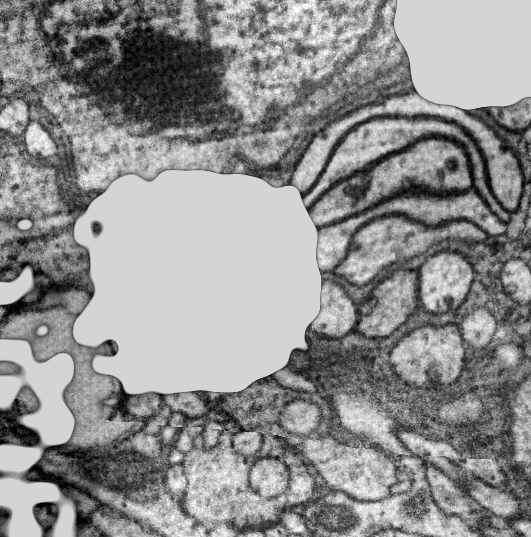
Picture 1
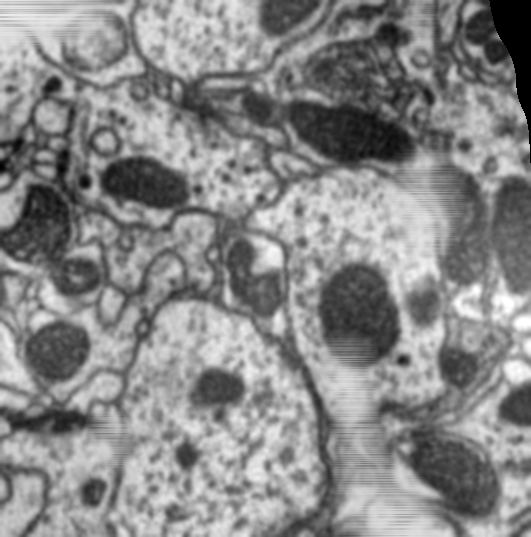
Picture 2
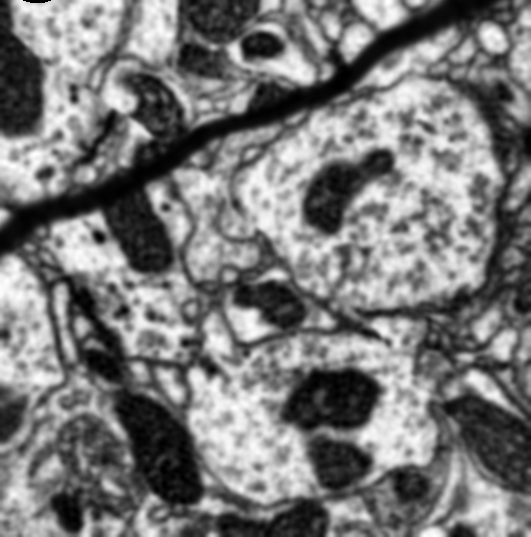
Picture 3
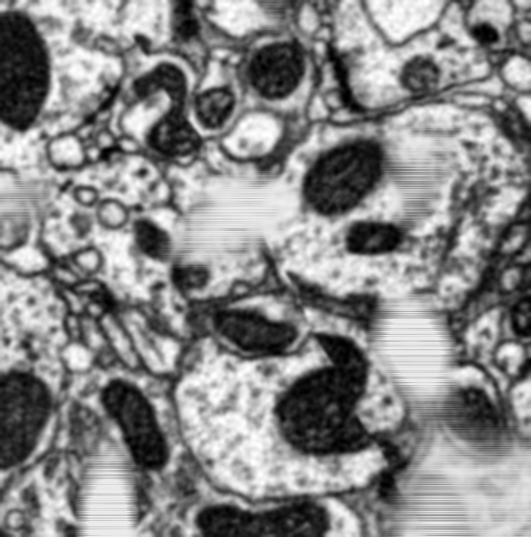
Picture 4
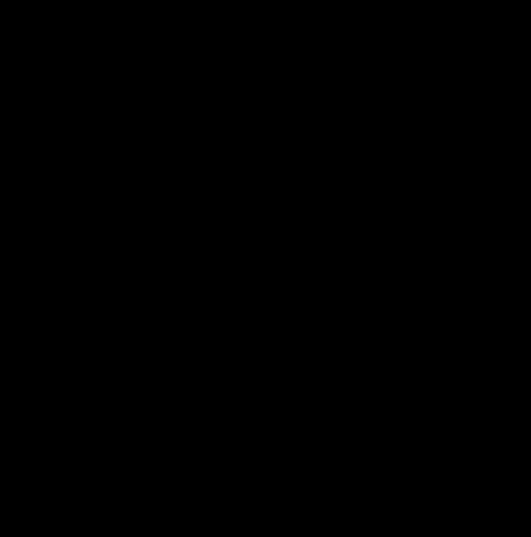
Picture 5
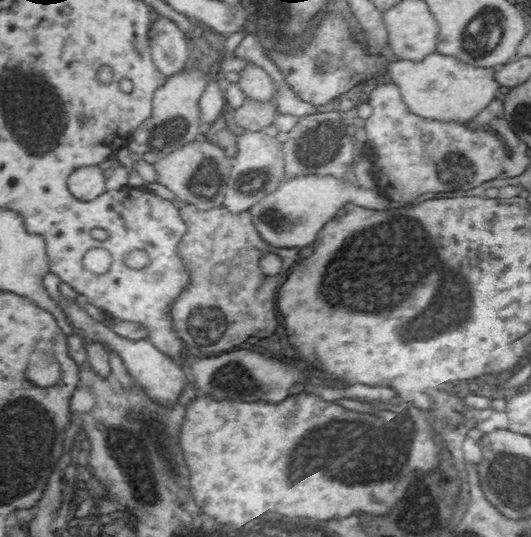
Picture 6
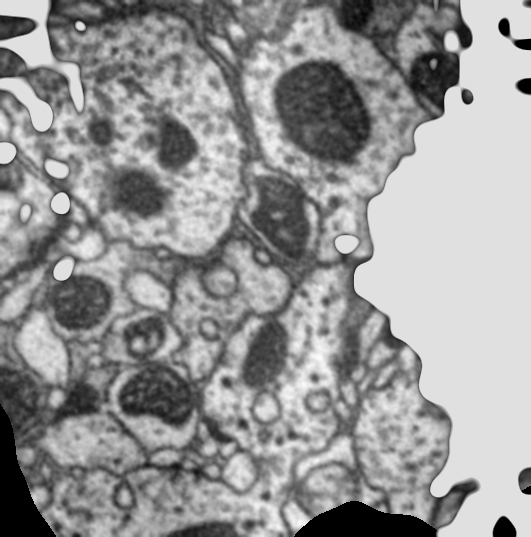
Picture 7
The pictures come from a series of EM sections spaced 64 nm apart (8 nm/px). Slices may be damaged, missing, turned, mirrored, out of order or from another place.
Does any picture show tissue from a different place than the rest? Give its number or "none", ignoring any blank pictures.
1

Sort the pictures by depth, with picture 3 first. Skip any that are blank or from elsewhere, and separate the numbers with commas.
3, 2, 7, 4, 6

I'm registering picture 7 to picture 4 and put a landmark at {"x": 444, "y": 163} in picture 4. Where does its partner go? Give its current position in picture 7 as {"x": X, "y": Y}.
{"x": 69, "y": 113}

